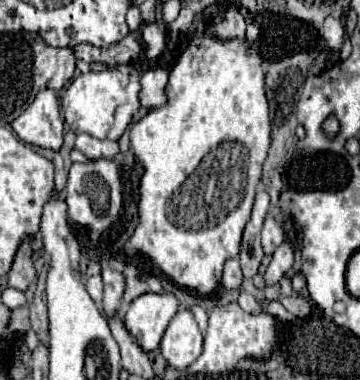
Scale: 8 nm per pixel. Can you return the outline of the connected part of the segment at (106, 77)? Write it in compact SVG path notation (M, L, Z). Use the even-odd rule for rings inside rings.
M137 63L109 67L99 73L77 75L65 89L65 95L61 97L61 107L63 107L67 125L75 133L89 133L97 139L119 141L125 129L129 127L129 123L133 121L135 113L141 109L141 103L139 103L141 75L143 75L143 69Z

